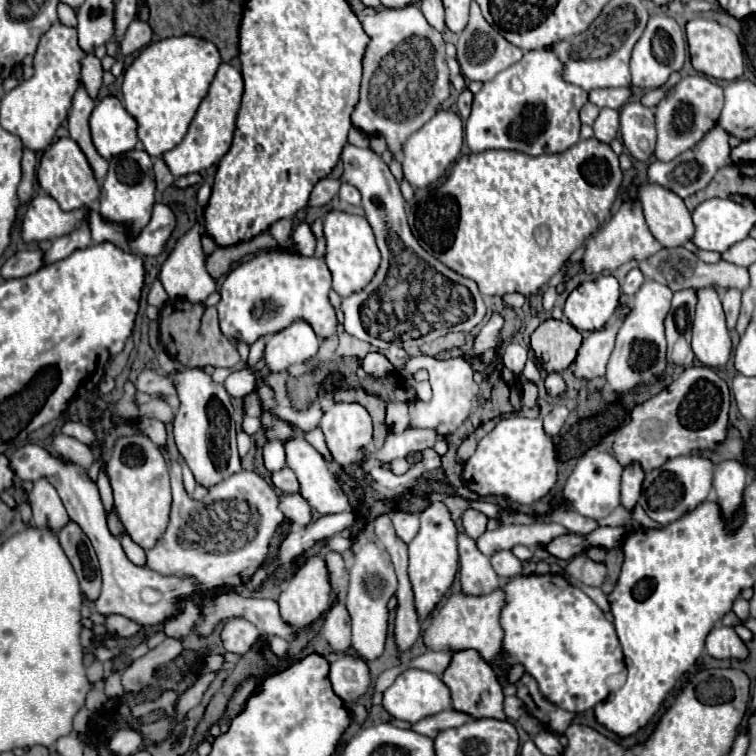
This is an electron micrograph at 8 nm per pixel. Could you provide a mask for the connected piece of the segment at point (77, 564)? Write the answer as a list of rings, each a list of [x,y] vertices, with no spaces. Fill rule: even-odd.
[[[69,521],[69,525],[63,527],[59,533],[59,545],[63,547],[65,555],[73,565],[73,571],[81,585],[81,593],[91,603],[95,603],[101,591],[101,573],[99,573],[97,555],[89,539],[73,521]]]

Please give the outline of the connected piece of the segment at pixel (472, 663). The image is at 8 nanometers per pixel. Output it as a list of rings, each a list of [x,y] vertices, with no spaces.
[[[463,649],[463,651],[451,653],[449,669],[445,669],[445,673],[443,673],[443,683],[451,691],[453,709],[465,711],[465,713],[473,715],[475,719],[481,719],[481,717],[505,719],[503,689],[501,689],[501,685],[497,681],[497,675],[495,675],[493,667],[475,649]]]

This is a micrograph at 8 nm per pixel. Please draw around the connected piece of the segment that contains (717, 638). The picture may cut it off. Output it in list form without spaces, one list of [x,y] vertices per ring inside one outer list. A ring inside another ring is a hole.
[[[717,623],[705,641],[705,651],[713,659],[737,659],[745,661],[749,657],[747,645],[737,637],[733,627],[725,627]]]

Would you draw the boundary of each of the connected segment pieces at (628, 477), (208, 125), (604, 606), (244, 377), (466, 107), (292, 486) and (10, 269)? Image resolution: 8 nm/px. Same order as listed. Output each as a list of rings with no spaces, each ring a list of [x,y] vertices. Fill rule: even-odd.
[[[627,465],[623,469],[623,479],[621,479],[621,503],[627,509],[633,509],[641,495],[641,483],[643,483],[643,469],[641,465]]]
[[[221,63],[215,73],[215,79],[209,87],[209,93],[201,101],[197,115],[193,117],[193,121],[189,125],[187,135],[183,137],[183,141],[177,147],[173,147],[169,153],[163,153],[163,161],[175,177],[199,173],[221,161],[221,157],[231,147],[231,139],[233,139],[233,131],[235,131],[235,117],[237,117],[237,111],[241,105],[241,95],[243,95],[241,73],[235,67],[231,67],[229,63]]]
[[[588,587],[586,593],[603,612],[610,612],[610,604],[607,600],[607,596],[600,588]]]
[[[241,367],[225,379],[225,389],[233,397],[247,397],[257,383],[259,383],[259,373],[255,373],[253,369]]]
[[[463,89],[463,93],[457,99],[457,107],[459,107],[459,117],[465,121],[471,113],[471,101],[473,101],[473,93],[469,89]]]
[[[283,467],[281,471],[273,473],[273,485],[275,485],[279,491],[285,491],[285,493],[297,493],[297,491],[299,491],[297,475],[295,475],[289,467]]]
[[[19,251],[11,255],[3,267],[1,267],[1,277],[3,279],[17,279],[17,277],[27,277],[35,271],[41,269],[41,251]]]

